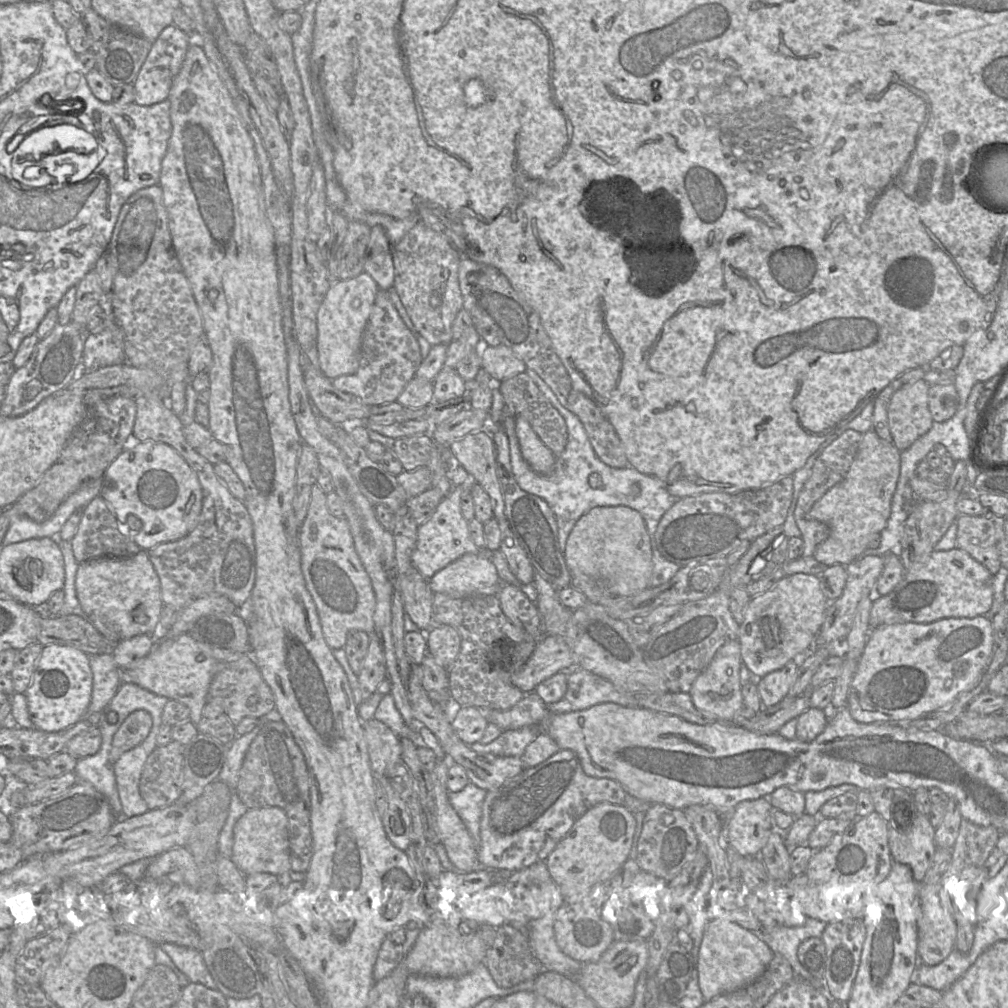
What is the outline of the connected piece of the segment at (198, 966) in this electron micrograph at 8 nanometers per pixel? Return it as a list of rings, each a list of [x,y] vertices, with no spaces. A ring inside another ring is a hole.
[[[162,943],[157,946],[170,956],[175,966],[186,975],[191,983],[200,984],[208,989],[218,991],[201,951],[171,943]]]

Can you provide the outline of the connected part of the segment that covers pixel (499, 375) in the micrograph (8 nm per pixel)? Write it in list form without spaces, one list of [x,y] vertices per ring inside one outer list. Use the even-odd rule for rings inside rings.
[[[501,343],[495,347],[483,346],[481,360],[482,369],[498,381],[511,378],[527,369],[525,363]]]

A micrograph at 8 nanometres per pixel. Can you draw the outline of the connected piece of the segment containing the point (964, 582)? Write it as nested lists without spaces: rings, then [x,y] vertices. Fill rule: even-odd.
[[[954,548],[948,551],[933,551],[924,567],[904,574],[899,584],[887,595],[878,597],[870,613],[870,628],[883,625],[918,623],[928,624],[946,618],[975,618],[987,615],[993,604],[993,575],[967,552]]]

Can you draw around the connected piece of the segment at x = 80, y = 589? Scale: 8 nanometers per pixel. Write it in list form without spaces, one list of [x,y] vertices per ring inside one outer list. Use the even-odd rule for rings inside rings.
[[[145,550],[131,557],[100,557],[80,563],[75,589],[84,617],[111,642],[153,634],[159,623],[164,606],[161,584]]]

